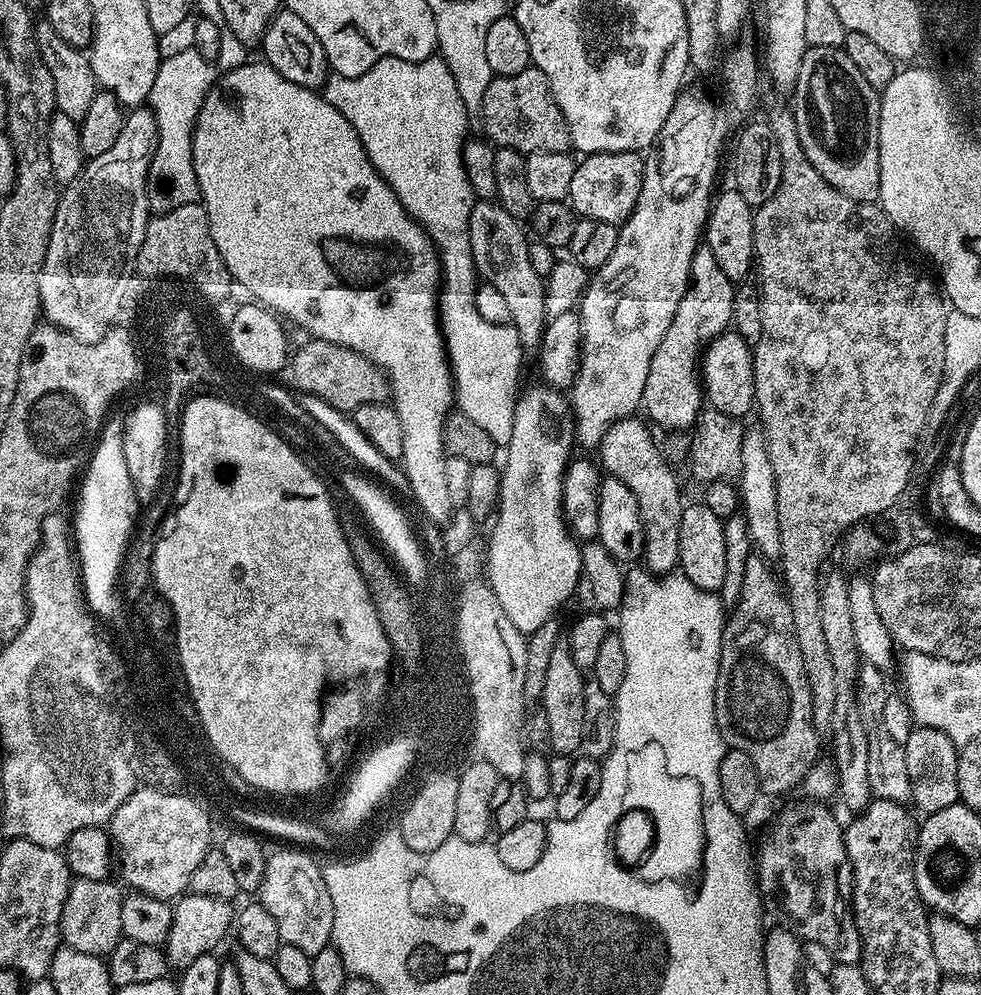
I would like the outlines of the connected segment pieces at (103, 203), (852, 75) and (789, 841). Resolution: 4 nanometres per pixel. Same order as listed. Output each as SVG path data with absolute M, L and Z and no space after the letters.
M147 106L133 108L124 117L124 125L118 134L118 138L114 138L114 146L110 146L110 150L106 150L106 154L98 154L91 157L77 180L73 180L61 191L60 201L56 207L54 214L54 226L50 230L50 246L46 246L46 258L42 262L42 274L38 278L38 290L40 291L40 306L42 316L47 323L53 328L60 329L61 332L67 332L69 336L76 337L77 340L87 343L92 337L96 337L103 331L106 326L117 323L118 317L121 315L122 309L126 304L126 297L129 295L129 281L134 276L136 266L136 255L142 246L142 238L144 231L150 219L150 205L148 202L148 171L152 165L154 158L154 150L158 146L158 122L154 118L152 109Z
M808 48L798 70L794 99L796 104L793 103L791 109L798 126L798 138L802 138L802 150L806 150L806 158L810 158L814 170L818 170L834 190L861 202L875 201L880 195L880 98L877 89L862 78L858 66L854 66L840 48Z
M804 802L792 808L772 829L760 848L760 862L755 865L758 888L765 901L780 904L788 915L787 923L801 941L809 940L826 946L834 954L837 964L859 964L862 942L856 929L855 919L850 915L852 902L852 863L846 852L844 828L836 821L834 813L820 802Z

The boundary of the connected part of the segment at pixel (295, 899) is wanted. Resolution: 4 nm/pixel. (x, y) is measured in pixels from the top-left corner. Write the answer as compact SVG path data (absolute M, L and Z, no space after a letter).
M300 846L282 847L286 848L268 852L266 874L262 878L258 900L274 917L281 941L298 946L298 950L306 950L306 954L312 957L318 954L318 950L331 945L334 902L330 902L330 890L326 890L321 865L316 865L315 858L308 853L310 851Z

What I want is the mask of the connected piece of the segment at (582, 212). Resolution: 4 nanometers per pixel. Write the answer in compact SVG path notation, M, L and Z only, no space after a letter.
M594 152L585 155L574 170L567 198L577 217L617 226L628 220L641 190L646 186L642 157L640 152Z

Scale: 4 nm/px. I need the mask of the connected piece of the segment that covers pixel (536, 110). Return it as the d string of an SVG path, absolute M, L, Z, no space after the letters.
M534 66L522 70L522 74L493 76L486 94L482 94L482 106L478 119L484 123L483 135L496 148L513 148L515 152L568 152L572 148L570 130L562 110L552 97L546 74Z

